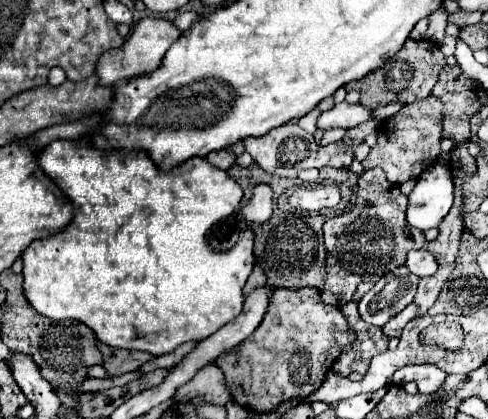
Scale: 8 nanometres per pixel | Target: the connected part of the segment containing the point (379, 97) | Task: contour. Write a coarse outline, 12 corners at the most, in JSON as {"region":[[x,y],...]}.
{"region":[[407,39],[383,67],[345,89],[359,103],[413,103],[431,95],[445,57]]}

